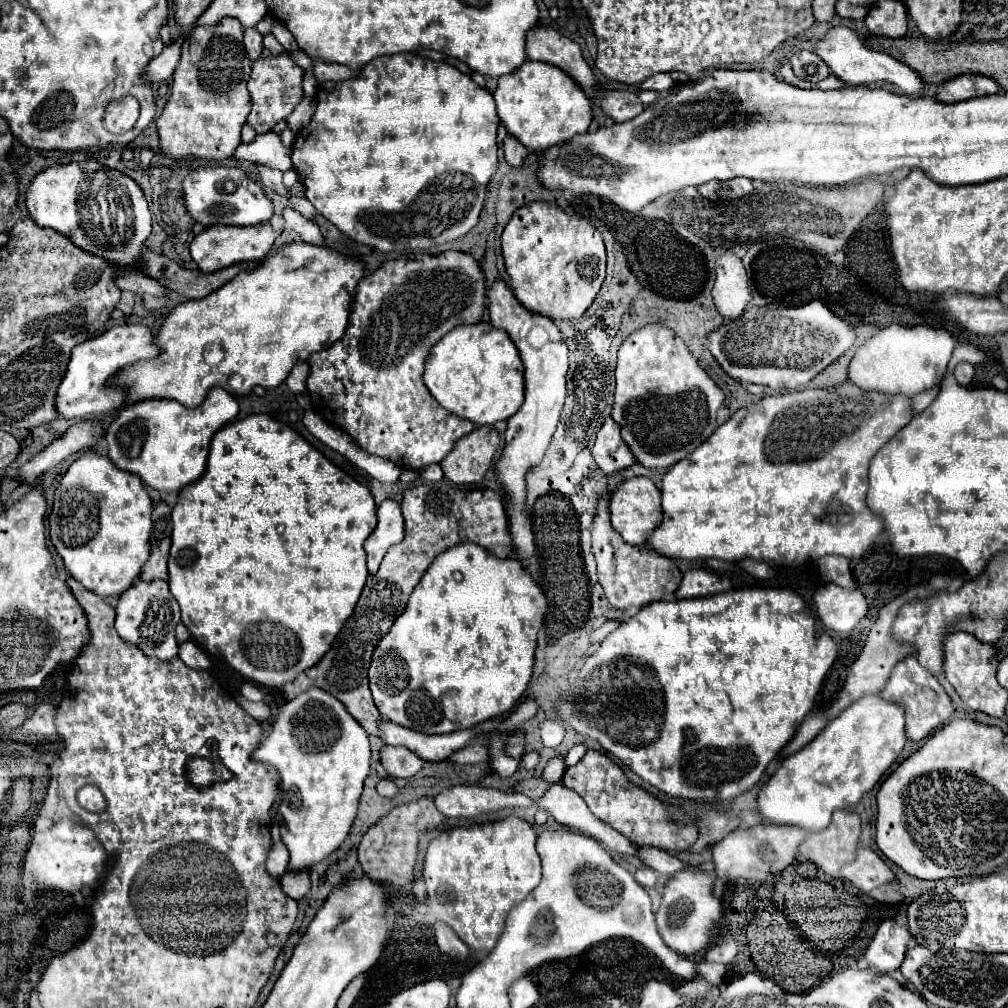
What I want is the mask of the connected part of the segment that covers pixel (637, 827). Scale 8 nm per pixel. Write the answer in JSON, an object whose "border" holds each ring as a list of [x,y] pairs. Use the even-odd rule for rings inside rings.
{"border":[[[586,751],[586,755],[564,773],[564,785],[574,789],[588,805],[588,809],[608,823],[612,829],[628,837],[638,847],[658,847],[664,851],[686,851],[698,837],[694,825],[678,825],[668,821],[668,815],[662,803],[644,791],[642,787],[632,785],[624,771],[606,755],[598,751]]]}

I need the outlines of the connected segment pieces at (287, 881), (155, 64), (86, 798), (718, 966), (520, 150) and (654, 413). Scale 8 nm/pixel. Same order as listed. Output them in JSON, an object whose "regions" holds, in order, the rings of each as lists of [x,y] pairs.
{"regions":[[[[306,871],[302,873],[284,873],[284,877],[280,877],[280,887],[282,891],[290,897],[290,899],[300,899],[310,891],[310,877]]],[[[174,41],[170,45],[166,45],[164,51],[156,59],[152,59],[148,63],[148,69],[146,69],[148,73],[144,77],[150,79],[150,83],[162,83],[162,81],[166,81],[174,73],[176,65],[180,61],[180,47],[182,47],[180,41]]],[[[84,785],[80,791],[78,791],[78,801],[80,805],[84,805],[84,809],[104,809],[106,807],[106,801],[104,801],[104,795],[100,795],[100,791],[92,785]]],[[[698,961],[696,963],[696,971],[700,973],[700,977],[704,977],[706,981],[710,981],[712,985],[720,985],[722,983],[722,975],[726,971],[726,967],[722,963],[708,963],[708,961]]],[[[506,137],[504,139],[504,155],[512,167],[522,167],[522,161],[526,159],[528,151],[524,149],[524,145],[520,145],[520,141],[516,141],[516,137]]],[[[650,323],[634,331],[618,349],[616,365],[616,393],[612,419],[622,427],[622,439],[630,445],[640,465],[650,469],[668,469],[682,461],[698,445],[702,445],[716,429],[716,411],[724,403],[722,389],[710,379],[710,375],[698,365],[686,343],[674,335],[672,329]]]]}

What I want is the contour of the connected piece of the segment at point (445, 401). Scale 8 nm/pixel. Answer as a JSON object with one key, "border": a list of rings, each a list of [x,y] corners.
{"border":[[[476,323],[452,329],[430,351],[426,359],[424,383],[432,397],[450,413],[472,421],[474,425],[494,425],[496,421],[510,419],[524,401],[524,365],[520,353],[504,329],[496,329],[490,323]]]}

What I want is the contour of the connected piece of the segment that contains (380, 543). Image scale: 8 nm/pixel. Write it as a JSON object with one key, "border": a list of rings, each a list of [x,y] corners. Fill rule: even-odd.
{"border":[[[384,501],[378,507],[378,525],[372,531],[372,535],[364,541],[370,575],[378,571],[388,547],[400,543],[402,539],[404,539],[404,519],[402,519],[400,505],[396,501]]]}

